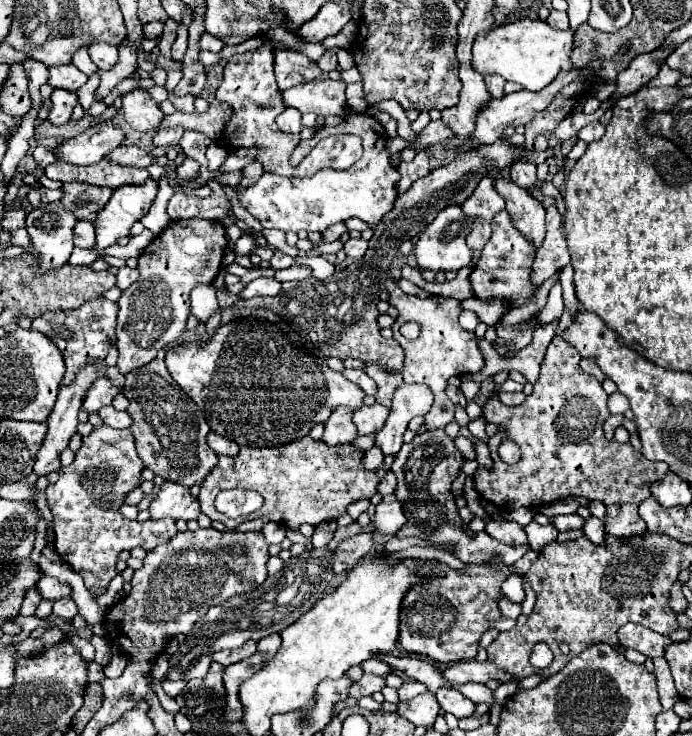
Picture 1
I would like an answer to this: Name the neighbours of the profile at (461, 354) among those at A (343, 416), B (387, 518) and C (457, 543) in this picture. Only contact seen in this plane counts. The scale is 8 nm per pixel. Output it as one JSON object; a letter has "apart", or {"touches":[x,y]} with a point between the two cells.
{"A":"apart","B":"apart","C":{"touches":[435,429]}}

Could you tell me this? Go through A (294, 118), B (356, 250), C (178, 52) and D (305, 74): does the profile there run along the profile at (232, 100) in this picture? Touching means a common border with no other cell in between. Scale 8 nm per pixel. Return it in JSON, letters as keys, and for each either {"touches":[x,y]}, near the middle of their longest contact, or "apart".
{"A":{"touches":[280,128]},"B":"apart","C":"apart","D":{"touches":[274,73]}}

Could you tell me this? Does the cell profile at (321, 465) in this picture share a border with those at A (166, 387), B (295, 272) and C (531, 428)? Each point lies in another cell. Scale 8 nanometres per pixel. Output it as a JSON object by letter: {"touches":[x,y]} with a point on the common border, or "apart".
{"A":{"touches":[210,470]},"B":"apart","C":"apart"}

